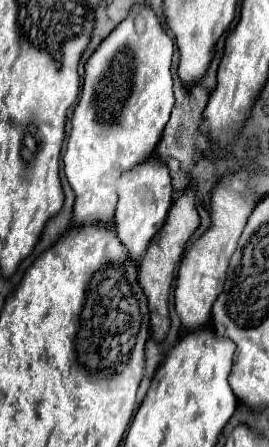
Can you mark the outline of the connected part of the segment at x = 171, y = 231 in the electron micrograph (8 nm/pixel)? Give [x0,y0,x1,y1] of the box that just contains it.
[139,182,199,342]

